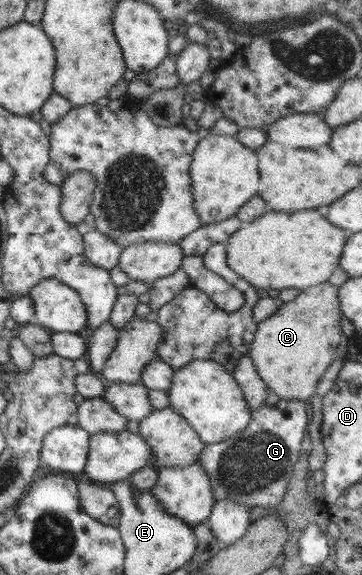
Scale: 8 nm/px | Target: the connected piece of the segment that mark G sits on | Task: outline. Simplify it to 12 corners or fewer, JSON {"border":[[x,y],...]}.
{"border":[[304,401],[251,409],[198,463],[215,502],[270,511],[283,501]]}

